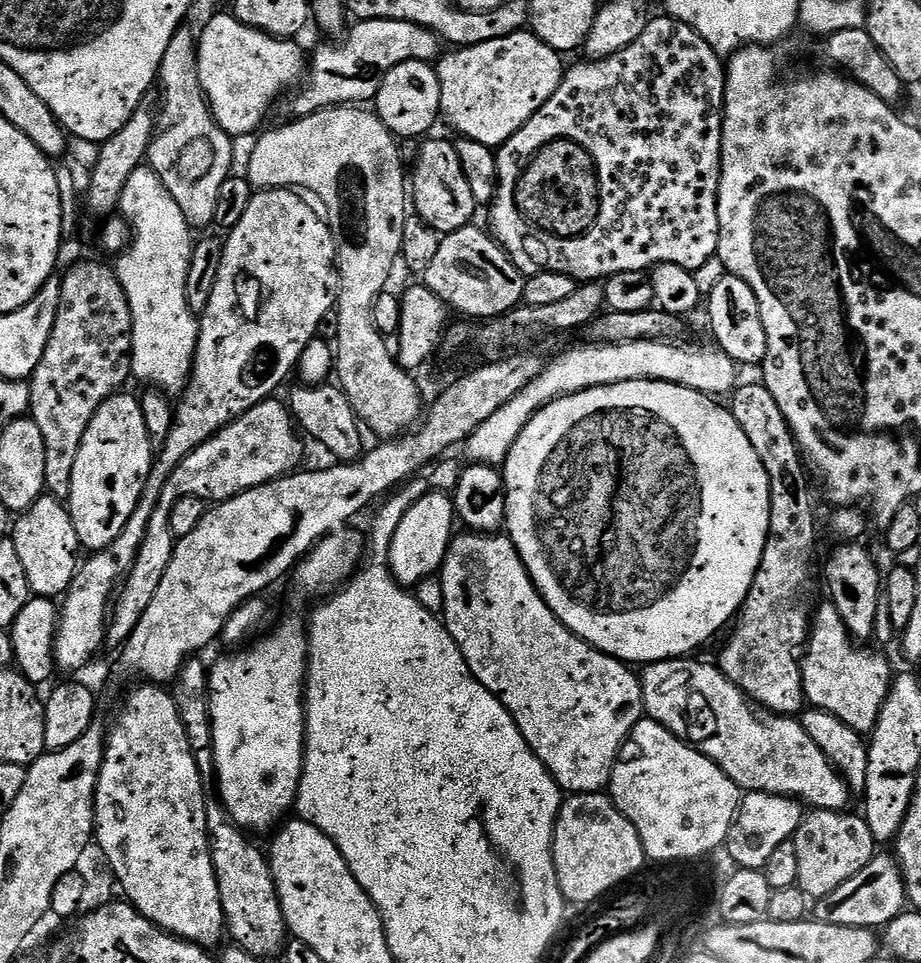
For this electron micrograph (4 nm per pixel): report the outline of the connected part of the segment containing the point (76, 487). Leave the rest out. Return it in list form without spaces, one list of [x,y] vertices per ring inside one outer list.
[[[124,395],[111,396],[106,402],[102,402],[102,406],[98,406],[90,426],[86,426],[86,434],[78,450],[78,459],[74,461],[74,478],[70,482],[66,507],[80,539],[80,547],[89,553],[110,546],[110,542],[114,542],[114,538],[122,534],[122,526],[130,522],[130,514],[134,514],[134,506],[138,506],[142,486],[152,469],[154,449],[146,430],[146,418],[142,418],[139,399],[135,395]]]

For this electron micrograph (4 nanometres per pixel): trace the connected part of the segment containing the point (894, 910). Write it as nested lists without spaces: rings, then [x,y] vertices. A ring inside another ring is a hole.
[[[891,855],[888,856],[873,856],[866,866],[862,866],[862,870],[858,870],[858,874],[854,874],[854,878],[842,882],[838,890],[819,897],[814,904],[815,919],[834,926],[880,930],[905,911],[904,875],[900,872],[899,863]]]

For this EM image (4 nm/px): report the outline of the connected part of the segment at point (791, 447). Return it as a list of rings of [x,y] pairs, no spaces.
[[[763,382],[743,384],[731,393],[730,411],[738,426],[742,426],[746,438],[750,438],[750,446],[754,446],[758,458],[762,458],[762,466],[766,466],[766,474],[770,478],[770,530],[758,574],[727,633],[728,641],[720,652],[718,667],[726,678],[730,678],[730,682],[734,682],[734,686],[738,686],[738,690],[748,695],[753,705],[759,706],[765,713],[795,717],[806,704],[802,661],[813,617],[810,608],[808,612],[808,583],[812,580],[812,555],[816,552],[816,512],[812,509],[812,492],[808,489],[809,473],[805,461],[782,410],[778,410],[778,402],[774,402],[774,394],[770,394]]]

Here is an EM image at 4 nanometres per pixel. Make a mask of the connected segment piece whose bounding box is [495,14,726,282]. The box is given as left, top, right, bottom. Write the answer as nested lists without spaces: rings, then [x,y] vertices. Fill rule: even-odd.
[[[670,15],[649,19],[646,30],[626,50],[618,50],[618,54],[610,54],[601,60],[588,60],[584,64],[576,64],[564,73],[564,80],[558,90],[534,115],[517,130],[506,143],[497,149],[496,162],[498,185],[504,192],[515,192],[517,182],[523,168],[536,153],[556,140],[569,140],[580,144],[592,156],[596,166],[596,174],[600,186],[600,212],[597,220],[588,230],[588,240],[584,244],[560,244],[560,256],[552,252],[548,260],[552,260],[552,272],[566,274],[577,282],[604,282],[609,276],[622,274],[624,271],[647,273],[658,264],[673,264],[686,270],[699,273],[700,268],[707,266],[720,251],[720,223],[718,222],[718,194],[720,193],[720,151],[722,150],[722,122],[724,121],[724,78],[726,64],[721,53],[716,52],[697,34],[693,28],[686,26],[681,20]]]

